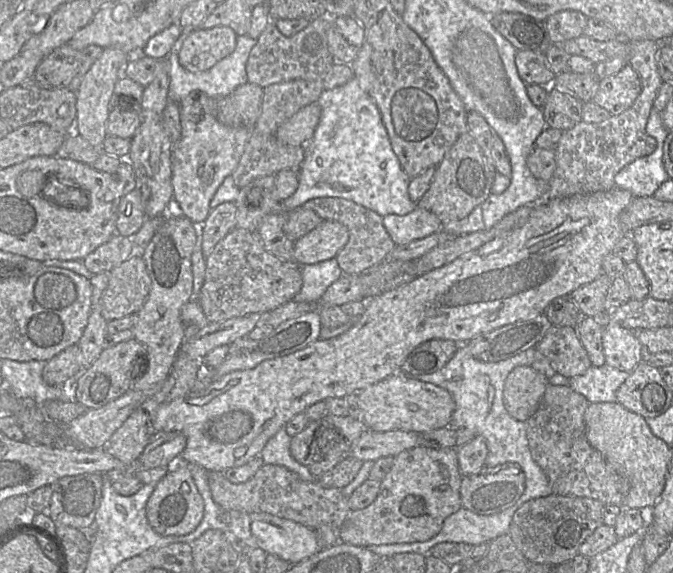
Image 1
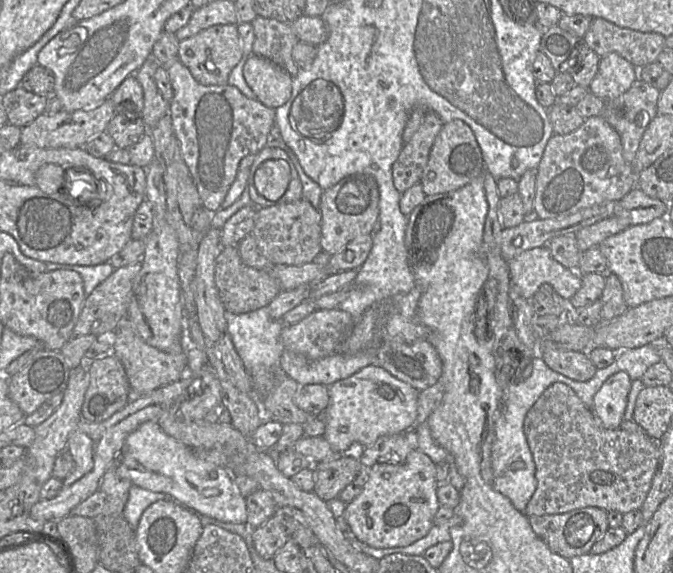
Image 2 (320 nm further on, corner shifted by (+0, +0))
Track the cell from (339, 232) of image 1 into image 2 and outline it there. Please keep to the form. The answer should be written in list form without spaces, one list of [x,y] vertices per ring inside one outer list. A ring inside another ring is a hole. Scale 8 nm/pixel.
[[[368,174],[345,177],[334,186],[323,190],[319,211],[321,250],[331,256],[358,237],[373,235],[373,226],[379,220],[379,189],[375,178]]]

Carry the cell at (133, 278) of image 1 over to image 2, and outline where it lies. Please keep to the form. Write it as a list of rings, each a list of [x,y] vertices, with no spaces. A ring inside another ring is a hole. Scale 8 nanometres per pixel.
[[[141,262],[115,269],[112,274],[100,283],[85,299],[78,322],[73,329],[73,337],[84,335],[100,336],[116,329],[119,322],[126,318],[130,303],[133,281],[141,270]]]

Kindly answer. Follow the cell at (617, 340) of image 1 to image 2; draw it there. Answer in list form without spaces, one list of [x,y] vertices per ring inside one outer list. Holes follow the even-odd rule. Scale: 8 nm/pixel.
[[[619,371],[608,377],[595,394],[592,411],[604,427],[620,428],[631,386],[630,376]]]

